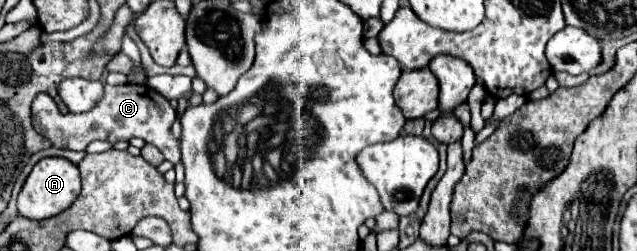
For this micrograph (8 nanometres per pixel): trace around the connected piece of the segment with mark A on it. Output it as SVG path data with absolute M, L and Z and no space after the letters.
M42 158L32 168L30 176L26 178L26 182L18 194L18 212L20 212L20 216L30 218L30 220L52 218L52 216L64 212L66 208L70 208L70 204L76 200L78 194L80 194L78 166L68 162L66 158Z

